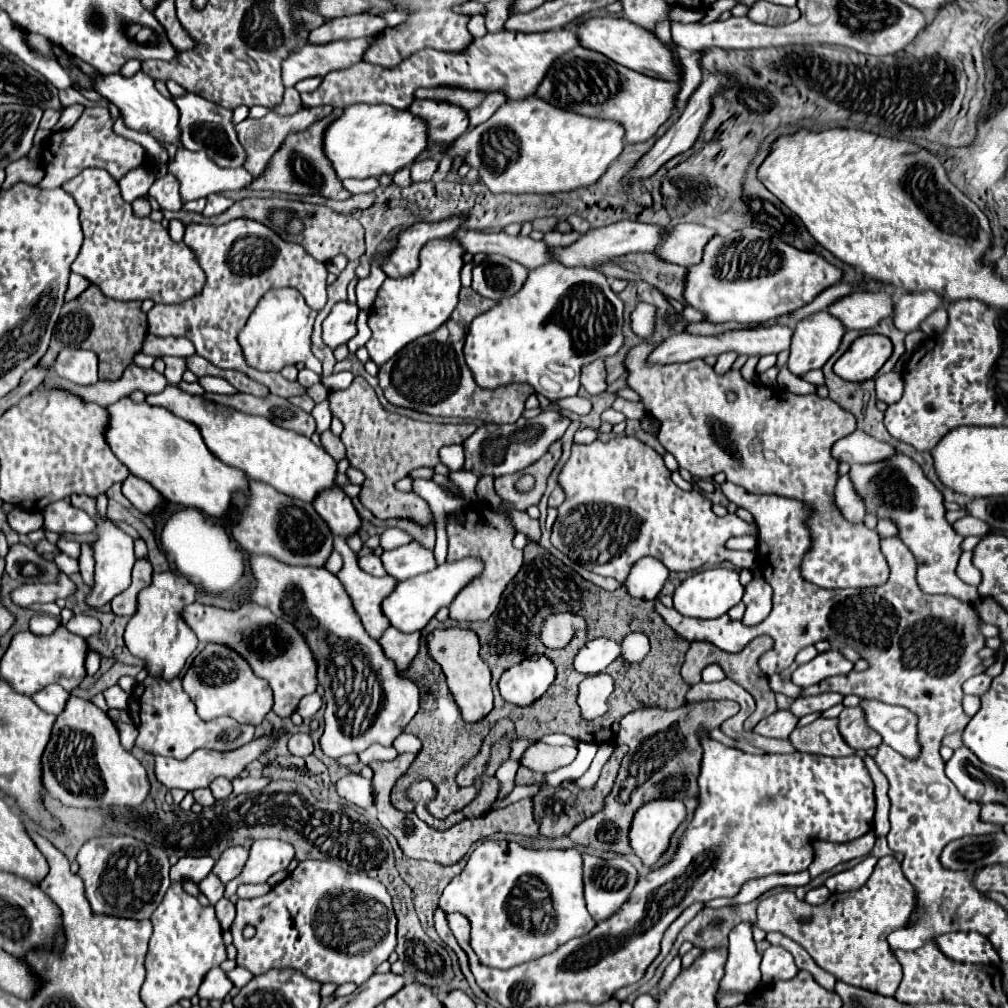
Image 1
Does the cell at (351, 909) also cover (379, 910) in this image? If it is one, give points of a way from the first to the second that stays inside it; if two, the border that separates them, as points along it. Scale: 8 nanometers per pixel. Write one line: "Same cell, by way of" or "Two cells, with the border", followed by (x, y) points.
Same cell, by way of (365, 907)

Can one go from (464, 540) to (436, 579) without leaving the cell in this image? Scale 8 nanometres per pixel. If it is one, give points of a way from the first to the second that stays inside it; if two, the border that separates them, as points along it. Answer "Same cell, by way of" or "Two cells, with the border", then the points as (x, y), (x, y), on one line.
Two cells, with the border (446, 559), (449, 559), (450, 561), (455, 561), (467, 556), (476, 556), (479, 557), (483, 562)

